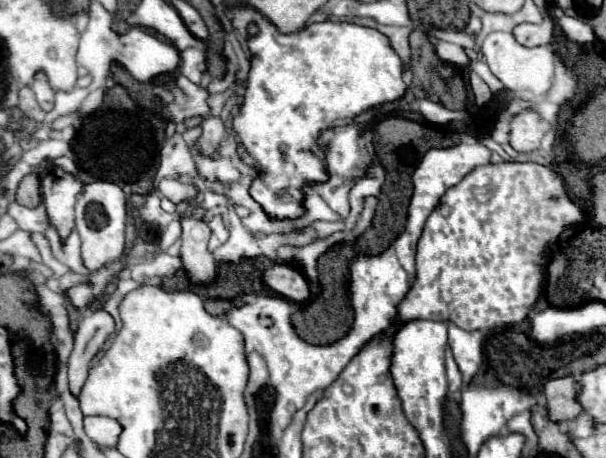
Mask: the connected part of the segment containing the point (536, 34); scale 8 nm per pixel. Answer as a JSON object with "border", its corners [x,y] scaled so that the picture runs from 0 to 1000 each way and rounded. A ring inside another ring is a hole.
{"border":[[[903,37],[896,50],[889,55],[876,55],[876,50],[863,50],[853,55],[847,68],[850,85],[873,85],[866,103],[886,103],[886,98],[906,98],[913,90],[913,46]]]}

